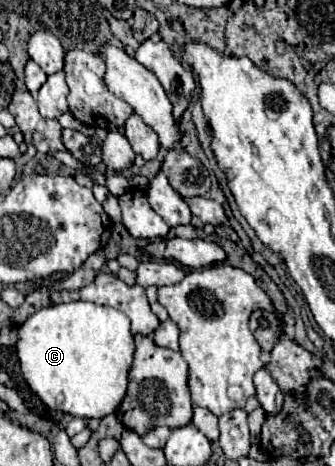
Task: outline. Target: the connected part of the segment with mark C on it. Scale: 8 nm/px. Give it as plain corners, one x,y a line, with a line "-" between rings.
73,301
33,313
19,327
17,357
27,385
49,409
83,419
103,419
115,413
125,397
133,347
129,319
121,311

